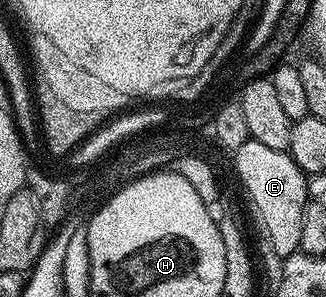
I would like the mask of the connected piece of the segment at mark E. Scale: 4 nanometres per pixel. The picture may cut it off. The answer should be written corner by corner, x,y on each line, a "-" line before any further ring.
248,140
232,153
237,176
249,195
255,211
261,215
261,224
269,235
269,244
277,258
298,251
306,205
310,202
309,180
288,152
270,150
263,142

